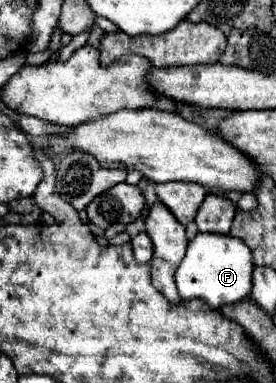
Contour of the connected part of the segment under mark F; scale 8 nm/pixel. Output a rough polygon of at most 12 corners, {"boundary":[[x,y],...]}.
{"boundary":[[196,234],[176,270],[182,300],[236,304],[252,288],[250,248]]}

